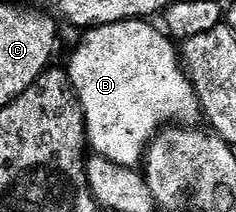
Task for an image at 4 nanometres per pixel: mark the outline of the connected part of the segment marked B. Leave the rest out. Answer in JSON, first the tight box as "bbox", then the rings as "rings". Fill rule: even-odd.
{"bbox":[69,19,201,169],"rings":[[[130,19],[104,27],[92,27],[84,34],[87,36],[83,44],[72,53],[69,66],[71,86],[83,106],[90,150],[98,158],[108,159],[128,169],[138,168],[144,162],[152,139],[164,127],[171,124],[195,125],[201,119],[199,98],[181,66],[181,55],[176,44],[160,28],[159,32],[151,25],[141,19]]]}

